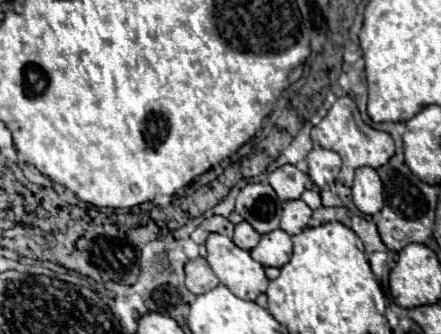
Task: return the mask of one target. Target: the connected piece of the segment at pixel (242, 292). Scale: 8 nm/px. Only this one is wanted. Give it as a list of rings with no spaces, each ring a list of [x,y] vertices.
[[[210,233],[206,241],[208,263],[222,285],[226,285],[236,297],[254,301],[268,289],[268,277],[264,267],[256,263],[248,251],[236,247],[226,235]]]

